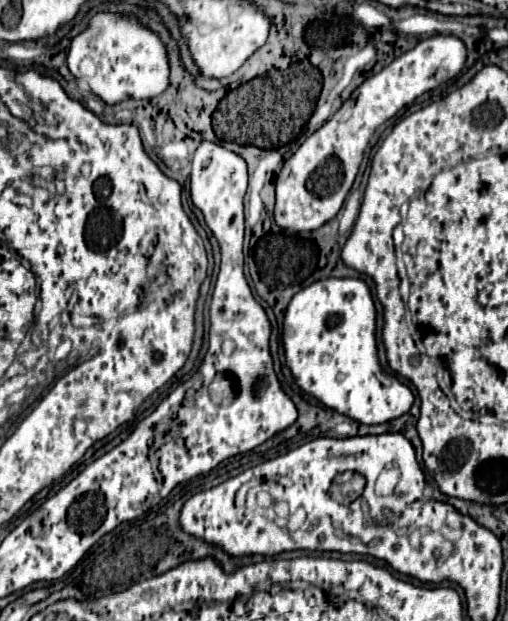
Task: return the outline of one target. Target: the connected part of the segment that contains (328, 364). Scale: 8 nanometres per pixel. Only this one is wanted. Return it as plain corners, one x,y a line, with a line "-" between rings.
324,278
302,288
286,308
284,316
286,362
302,390
316,396
328,408
334,408
362,424
382,424
404,416
412,404
412,390
394,374
380,368
376,346
376,306
370,286
362,278

